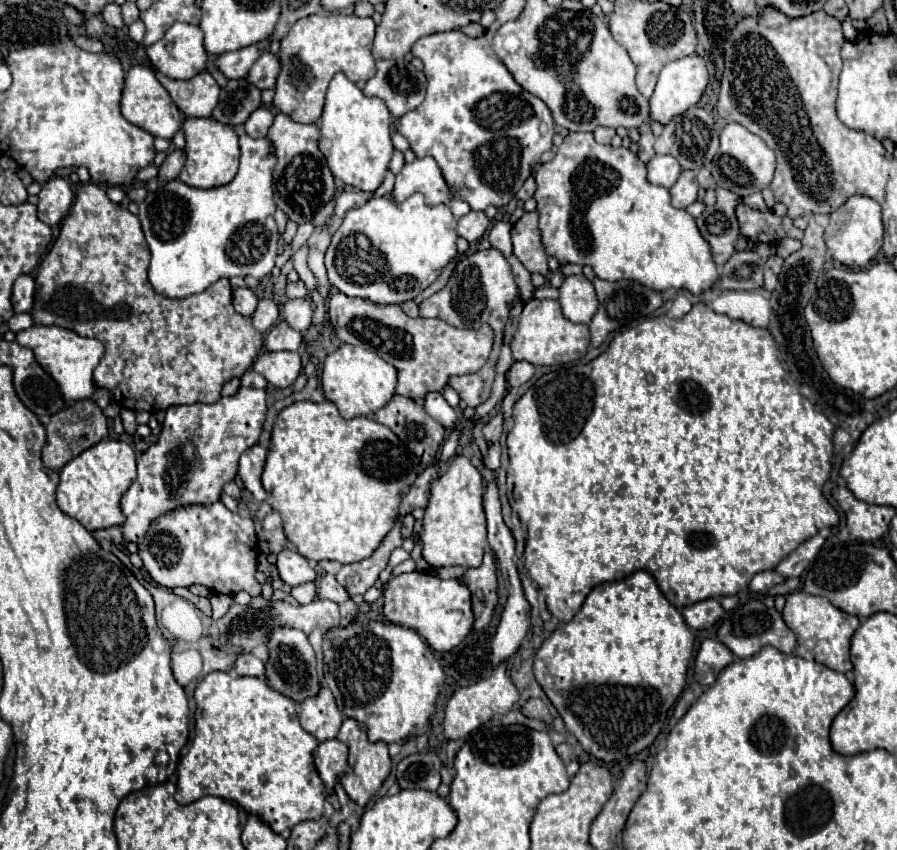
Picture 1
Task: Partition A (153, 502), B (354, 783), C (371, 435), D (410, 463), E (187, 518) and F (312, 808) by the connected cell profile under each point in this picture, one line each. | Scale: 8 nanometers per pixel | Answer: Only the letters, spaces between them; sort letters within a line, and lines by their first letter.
A
B
C D
E
F

